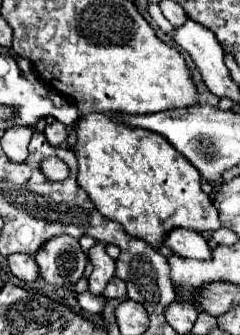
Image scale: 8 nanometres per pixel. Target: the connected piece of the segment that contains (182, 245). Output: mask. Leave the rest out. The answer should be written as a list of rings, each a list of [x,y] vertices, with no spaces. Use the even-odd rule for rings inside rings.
[[[174,228],[164,236],[164,244],[174,252],[184,258],[196,258],[196,260],[206,260],[210,258],[210,246],[206,244],[204,236],[186,230],[186,228]]]

